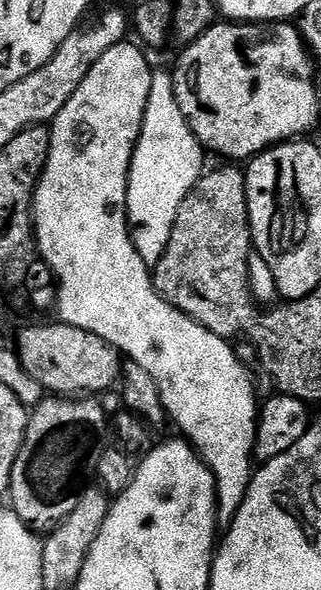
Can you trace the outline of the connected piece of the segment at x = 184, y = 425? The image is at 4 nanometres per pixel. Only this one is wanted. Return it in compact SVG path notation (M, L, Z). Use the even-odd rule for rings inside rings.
M118 47L105 51L96 62L92 63L92 69L87 72L81 87L73 91L69 103L61 107L61 111L50 122L51 146L47 156L47 165L43 168L43 174L39 177L35 186L35 200L33 202L33 228L35 231L35 243L40 258L47 260L49 268L55 272L59 280L57 284L57 310L59 309L58 320L65 325L81 327L85 331L93 331L93 335L101 335L110 345L115 346L120 354L126 355L130 360L136 361L149 375L157 382L157 391L161 391L163 408L167 410L167 416L180 429L182 436L193 446L196 453L203 458L213 476L215 476L215 494L219 500L217 510L217 521L220 526L230 525L231 520L237 515L241 503L247 494L247 488L253 476L253 454L255 451L255 427L259 419L260 402L255 402L255 385L251 382L251 373L243 366L243 361L231 350L232 342L226 337L213 335L201 323L197 323L191 317L187 317L177 307L173 307L155 289L152 270L143 262L137 247L131 241L131 230L127 228L127 176L133 159L135 144L139 138L139 132L143 126L145 107L151 90L151 74L153 65L147 62L147 57L142 53L144 50L125 49Z

